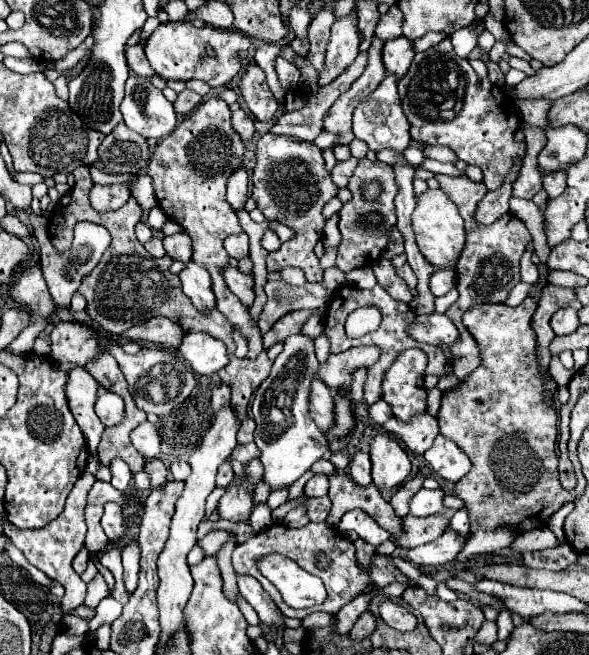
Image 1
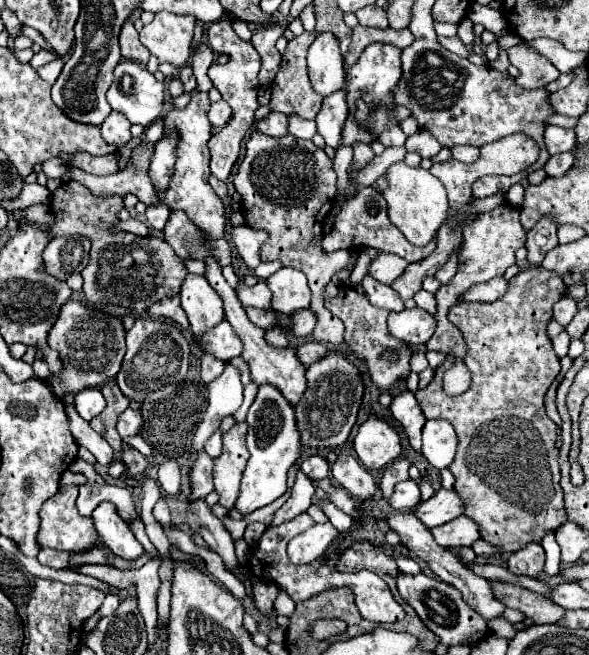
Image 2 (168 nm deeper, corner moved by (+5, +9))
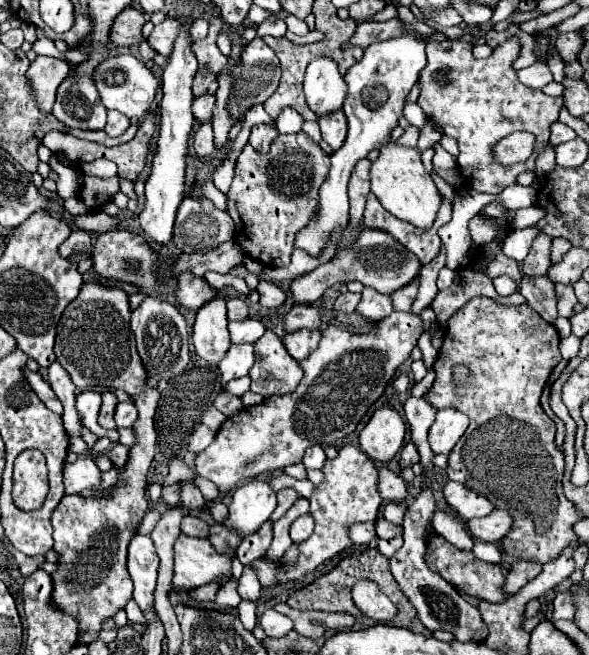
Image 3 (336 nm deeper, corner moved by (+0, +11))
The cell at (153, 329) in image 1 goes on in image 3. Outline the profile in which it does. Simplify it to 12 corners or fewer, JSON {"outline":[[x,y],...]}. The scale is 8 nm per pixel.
{"outline":[[182,273],[176,285],[176,303],[198,311],[218,291],[202,277]]}

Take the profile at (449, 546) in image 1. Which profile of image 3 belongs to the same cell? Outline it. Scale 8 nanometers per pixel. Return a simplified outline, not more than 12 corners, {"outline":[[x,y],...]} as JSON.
{"outline":[[506,511],[466,523],[472,539],[498,543],[512,525]]}

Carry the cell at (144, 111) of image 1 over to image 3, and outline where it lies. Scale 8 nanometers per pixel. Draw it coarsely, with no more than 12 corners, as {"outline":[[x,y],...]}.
{"outline":[[134,55],[98,65],[106,109],[142,121],[160,87]]}

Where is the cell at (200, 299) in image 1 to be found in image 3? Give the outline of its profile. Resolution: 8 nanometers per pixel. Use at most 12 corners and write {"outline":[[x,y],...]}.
{"outline":[[208,299],[196,313],[196,353],[218,365],[232,345],[226,299]]}

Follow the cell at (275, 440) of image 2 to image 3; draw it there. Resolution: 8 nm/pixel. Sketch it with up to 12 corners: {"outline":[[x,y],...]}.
{"outline":[[268,479],[240,485],[228,527],[242,537],[260,529],[276,509]]}

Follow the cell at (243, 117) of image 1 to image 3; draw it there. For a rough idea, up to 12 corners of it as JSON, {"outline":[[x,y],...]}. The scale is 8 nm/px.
{"outline":[[210,93],[194,99],[198,121],[212,121],[216,97]]}

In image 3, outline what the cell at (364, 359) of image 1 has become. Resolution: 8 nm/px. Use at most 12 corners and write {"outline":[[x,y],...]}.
{"outline":[[320,331],[286,333],[282,343],[302,361],[320,343]]}

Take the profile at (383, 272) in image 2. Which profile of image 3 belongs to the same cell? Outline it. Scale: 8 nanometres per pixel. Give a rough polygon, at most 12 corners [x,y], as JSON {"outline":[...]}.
{"outline":[[362,229],[328,263],[290,281],[298,305],[334,283],[394,293],[420,271],[384,231]]}

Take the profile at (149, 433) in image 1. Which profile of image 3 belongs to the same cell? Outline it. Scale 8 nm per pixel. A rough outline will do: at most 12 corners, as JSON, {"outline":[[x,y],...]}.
{"outline":[[132,403],[116,405],[118,429],[132,427],[138,411]]}

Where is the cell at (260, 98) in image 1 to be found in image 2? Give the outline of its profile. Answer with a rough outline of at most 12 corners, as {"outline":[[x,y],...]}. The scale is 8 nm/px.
{"outline":[[229,19],[209,25],[207,43],[225,65],[207,71],[231,105],[229,123],[207,143],[211,173],[225,181],[257,111],[259,53]]}

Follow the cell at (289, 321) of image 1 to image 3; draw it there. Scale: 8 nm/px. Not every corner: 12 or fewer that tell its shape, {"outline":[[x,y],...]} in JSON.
{"outline":[[228,299],[228,321],[244,321],[250,307],[242,299]]}

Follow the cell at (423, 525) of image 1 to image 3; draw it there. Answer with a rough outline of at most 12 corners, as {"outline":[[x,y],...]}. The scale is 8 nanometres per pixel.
{"outline":[[448,481],[444,499],[460,519],[492,513],[476,491]]}

